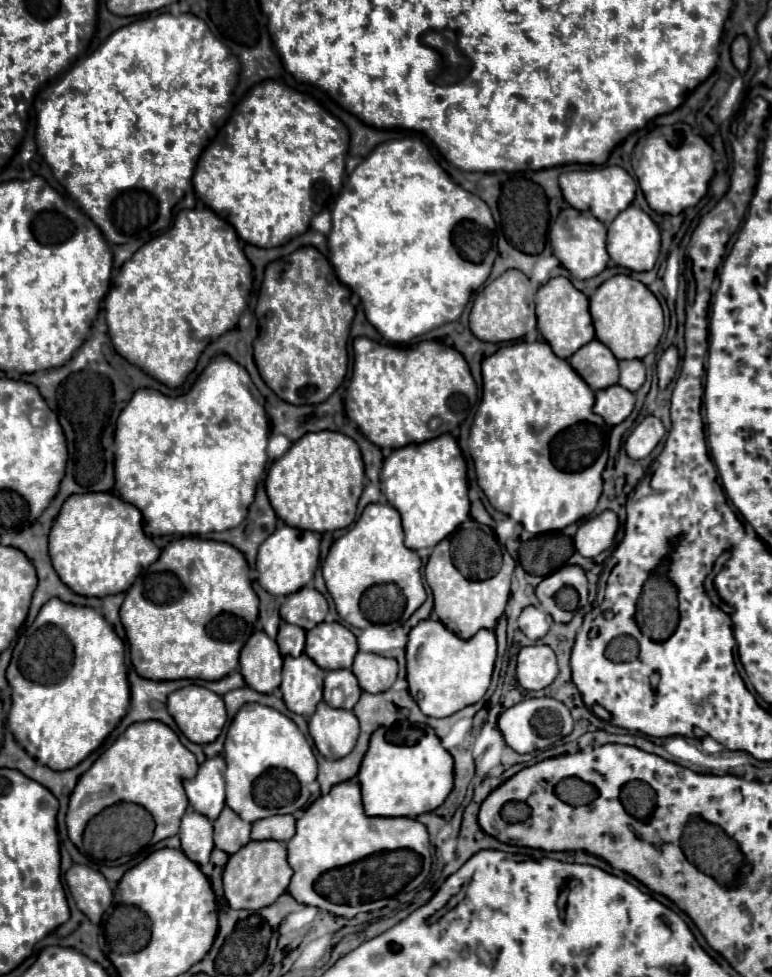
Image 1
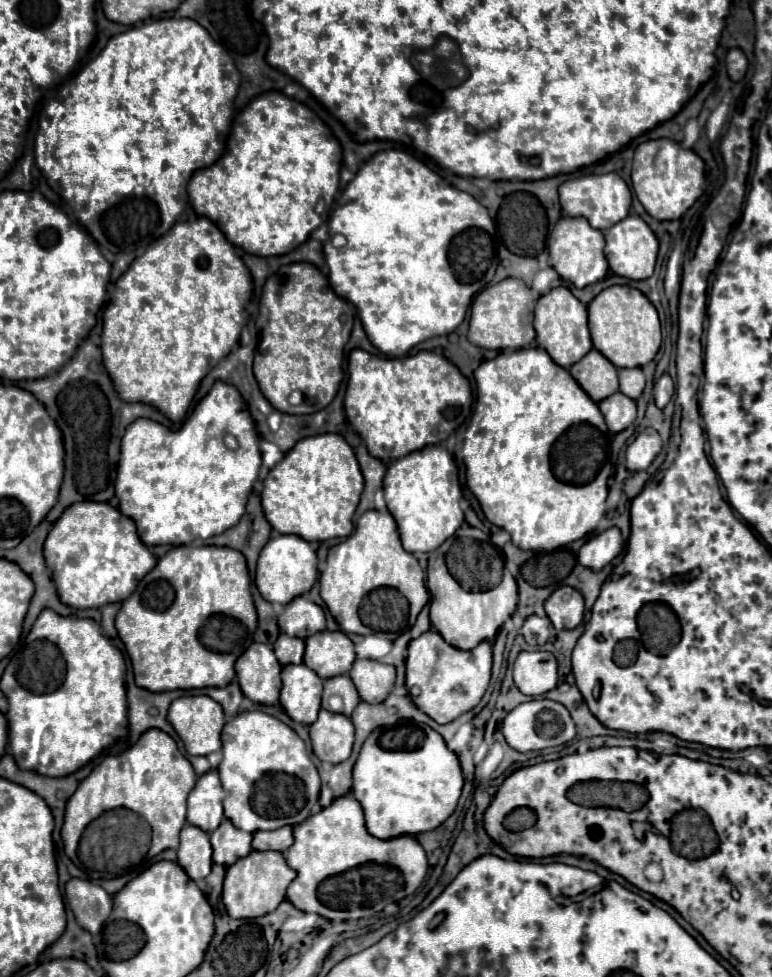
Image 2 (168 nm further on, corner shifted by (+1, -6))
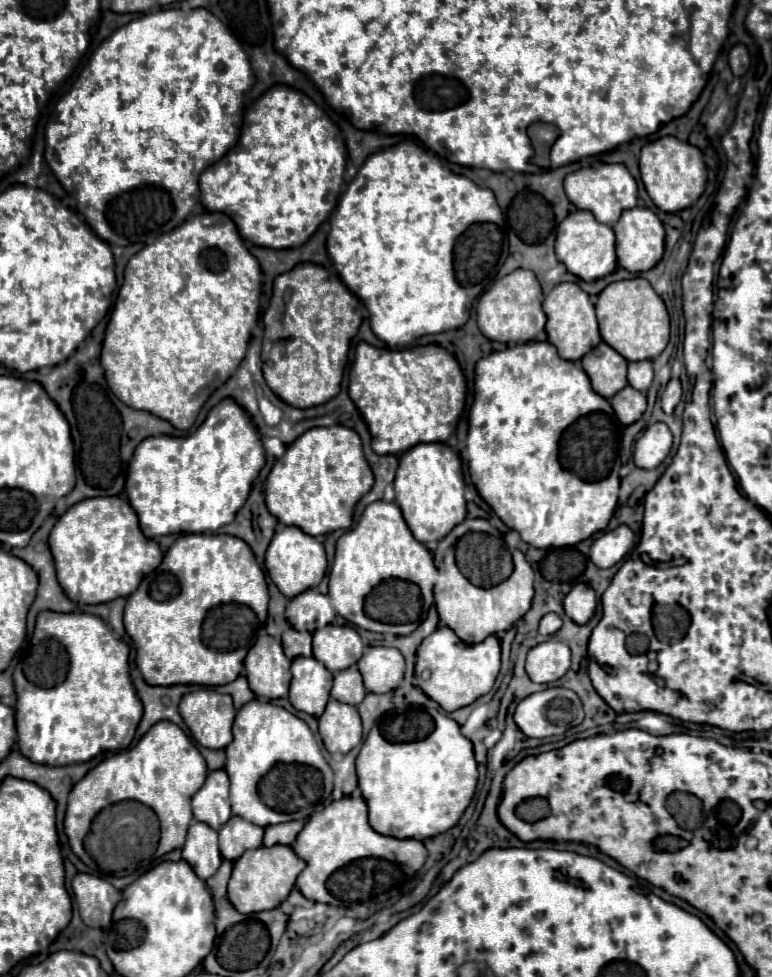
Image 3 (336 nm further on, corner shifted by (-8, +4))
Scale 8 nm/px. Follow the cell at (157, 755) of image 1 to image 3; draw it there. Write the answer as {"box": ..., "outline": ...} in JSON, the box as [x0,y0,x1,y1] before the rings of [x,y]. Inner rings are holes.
{"box":[65,722,207,858],"outline":[[[173,722],[153,724],[149,732],[133,748],[117,752],[107,760],[103,760],[69,792],[65,834],[71,850],[79,858],[85,858],[81,842],[89,832],[91,820],[99,810],[121,800],[137,800],[141,804],[147,804],[159,816],[161,840],[157,854],[167,854],[175,848],[181,848],[185,844],[185,834],[193,820],[191,798],[203,786],[205,778],[207,778],[207,764],[199,754],[197,746],[187,738],[187,734]]]}

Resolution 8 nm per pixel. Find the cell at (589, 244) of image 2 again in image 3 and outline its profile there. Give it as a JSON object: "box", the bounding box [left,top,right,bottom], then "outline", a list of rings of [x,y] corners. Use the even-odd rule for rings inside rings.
{"box":[555,210,617,282],"outline":[[[575,210],[571,212],[559,226],[557,226],[557,238],[555,238],[555,254],[557,260],[567,266],[571,274],[581,278],[583,282],[593,282],[597,278],[603,278],[611,274],[617,268],[615,258],[615,238],[613,228],[607,224],[601,224],[589,214],[587,210]]]}

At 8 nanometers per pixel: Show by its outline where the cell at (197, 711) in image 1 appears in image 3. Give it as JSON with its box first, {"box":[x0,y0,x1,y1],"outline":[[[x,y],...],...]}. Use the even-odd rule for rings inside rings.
{"box":[181,688,235,750],"outline":[[[207,688],[189,692],[181,700],[181,716],[183,716],[191,736],[205,748],[213,748],[213,750],[225,748],[233,740],[231,724],[235,718],[235,708],[227,694],[217,694],[215,690],[207,690]]]}

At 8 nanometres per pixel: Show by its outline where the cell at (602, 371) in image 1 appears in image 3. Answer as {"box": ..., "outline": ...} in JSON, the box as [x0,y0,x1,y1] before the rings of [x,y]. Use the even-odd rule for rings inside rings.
{"box":[581,342,627,400],"outline":[[[605,342],[585,354],[581,366],[591,378],[593,390],[607,400],[627,386],[627,360]]]}

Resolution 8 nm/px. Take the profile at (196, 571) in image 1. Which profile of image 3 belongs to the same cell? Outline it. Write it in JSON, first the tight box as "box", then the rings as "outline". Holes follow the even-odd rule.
{"box":[123,534,267,686],"outline":[[[229,534],[179,536],[167,550],[161,566],[145,576],[141,586],[127,598],[123,622],[137,648],[135,664],[143,680],[151,686],[221,686],[233,682],[243,672],[243,660],[265,624],[267,600],[265,574],[241,538]]]}

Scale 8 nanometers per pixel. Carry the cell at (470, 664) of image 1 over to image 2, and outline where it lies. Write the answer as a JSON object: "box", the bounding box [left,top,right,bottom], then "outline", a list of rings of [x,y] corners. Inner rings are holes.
{"box":[406,630,492,724],"outline":[[[428,630],[422,636],[414,638],[408,644],[408,658],[406,658],[406,688],[418,688],[418,696],[412,698],[412,702],[424,712],[428,714],[434,722],[438,724],[448,724],[454,718],[458,718],[460,714],[472,710],[484,696],[488,682],[490,682],[490,672],[492,672],[492,644],[490,642],[480,642],[476,648],[472,650],[458,650],[452,648],[450,644],[444,642],[444,638],[436,632],[436,630]]]}

